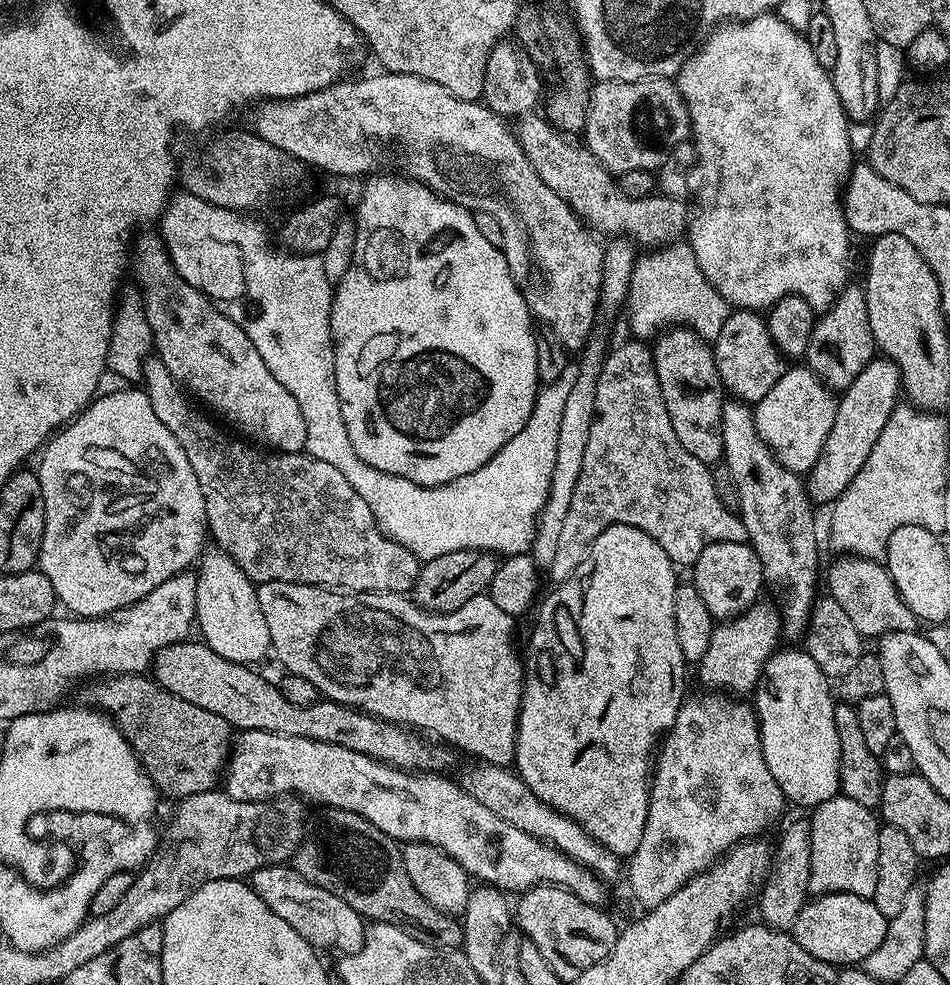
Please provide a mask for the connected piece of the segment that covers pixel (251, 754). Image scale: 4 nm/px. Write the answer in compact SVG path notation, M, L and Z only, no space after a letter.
M244 730L235 737L230 749L230 759L226 764L226 791L235 800L266 800L295 794L301 798L312 798L320 804L329 804L327 807L332 810L358 812L397 842L417 844L425 840L428 844L438 846L454 857L467 870L469 877L476 879L477 876L477 881L492 885L505 894L523 894L538 884L555 884L557 888L564 888L582 898L582 902L587 904L600 906L605 903L605 881L595 876L589 868L574 862L546 841L526 834L526 830L518 830L518 826L502 822L502 818L498 818L498 814L493 814L491 810L486 810L482 802L474 802L474 798L462 791L455 779L447 780L444 776L435 776L436 774L432 770L415 772L395 768L393 764L376 760L353 748L314 738Z

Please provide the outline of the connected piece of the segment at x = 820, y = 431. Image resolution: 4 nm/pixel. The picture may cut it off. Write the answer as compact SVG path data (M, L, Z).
M789 367L774 382L770 394L754 405L756 429L766 447L778 458L786 470L797 474L807 474L816 464L818 454L826 442L826 434L830 434L830 426L834 426L837 397L827 384L812 373L811 368Z

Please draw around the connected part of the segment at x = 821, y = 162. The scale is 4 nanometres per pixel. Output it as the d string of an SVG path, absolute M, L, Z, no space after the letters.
M765 14L753 20L725 22L712 29L704 38L703 44L689 56L674 77L678 91L688 105L691 120L691 135L696 145L696 164L688 176L691 199L696 199L696 208L691 209L686 229L686 243L694 250L702 274L706 274L713 286L726 298L726 302L736 310L767 310L777 304L783 296L801 296L810 302L813 310L829 308L838 298L841 290L850 282L848 276L848 255L852 244L848 241L850 229L844 221L842 189L854 167L854 149L848 129L850 121L844 113L842 102L834 90L829 69L824 68L814 58L807 39L799 31L787 24L783 15Z

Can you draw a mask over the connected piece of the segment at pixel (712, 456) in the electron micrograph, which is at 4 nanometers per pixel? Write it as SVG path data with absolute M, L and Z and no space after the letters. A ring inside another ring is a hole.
M683 326L665 327L655 340L656 344L651 345L654 370L658 374L658 386L666 402L670 426L674 426L678 442L682 442L684 449L694 454L698 462L719 465L724 459L722 406L726 393L720 383L716 359L712 357L712 344Z

